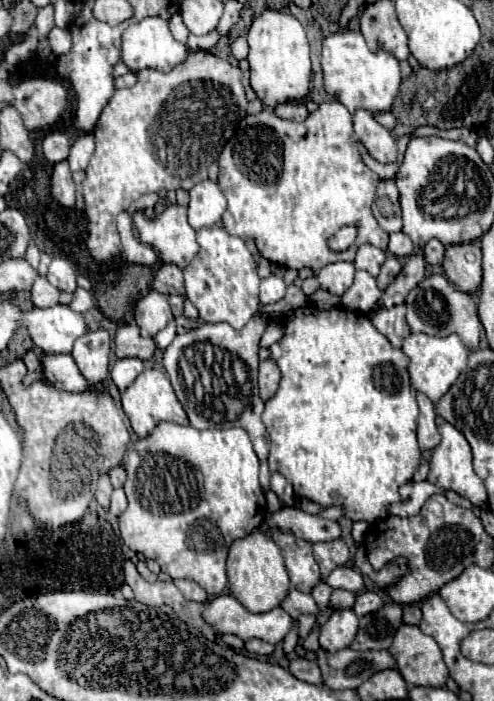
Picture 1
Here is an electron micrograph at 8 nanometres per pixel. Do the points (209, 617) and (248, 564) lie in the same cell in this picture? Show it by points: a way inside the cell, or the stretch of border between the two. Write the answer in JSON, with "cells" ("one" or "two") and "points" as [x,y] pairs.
{"cells":"two","points":[[228,592],[233,594],[237,601],[240,601],[241,605],[244,605],[245,609],[248,609],[251,613],[267,613],[267,611],[281,606]]}

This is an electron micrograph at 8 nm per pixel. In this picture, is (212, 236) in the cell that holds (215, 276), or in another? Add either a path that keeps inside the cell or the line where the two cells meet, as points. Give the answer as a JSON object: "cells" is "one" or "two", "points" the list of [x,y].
{"cells":"one","points":[[215,270]]}

